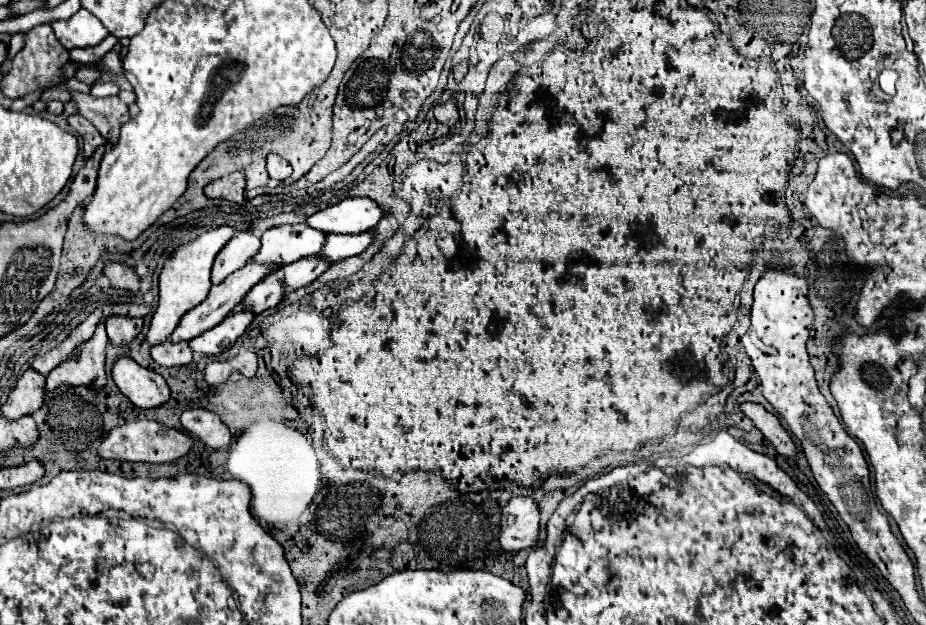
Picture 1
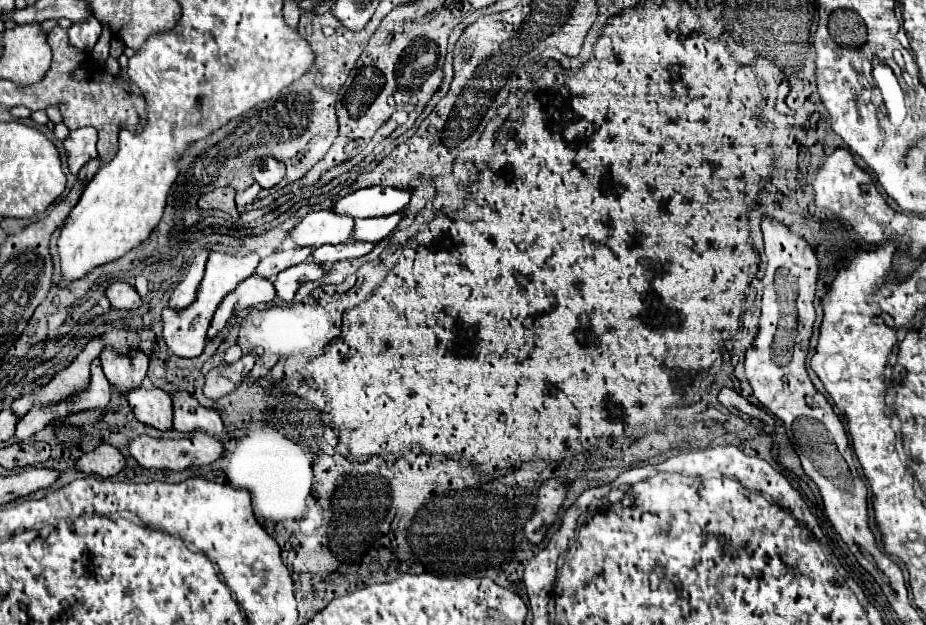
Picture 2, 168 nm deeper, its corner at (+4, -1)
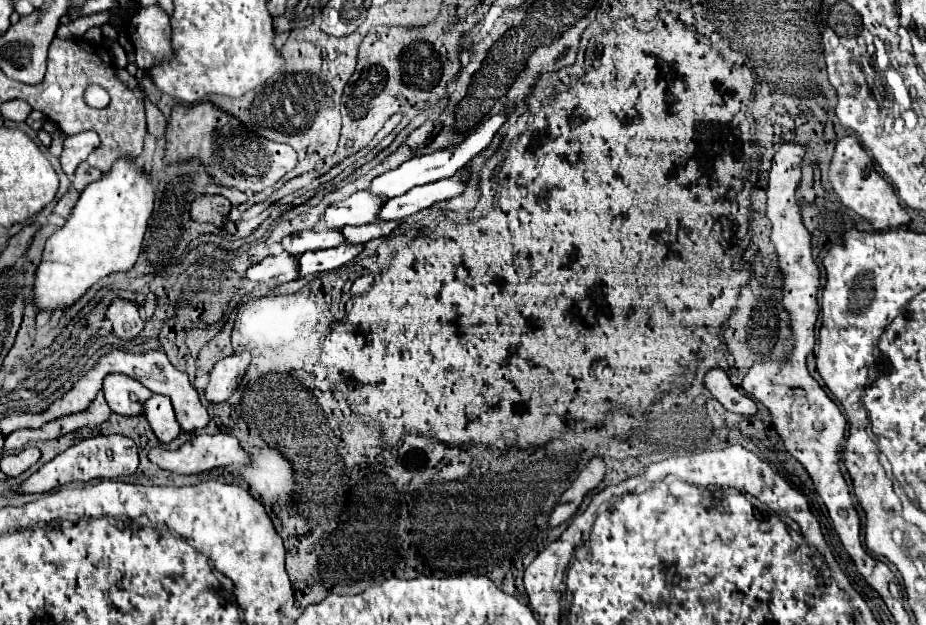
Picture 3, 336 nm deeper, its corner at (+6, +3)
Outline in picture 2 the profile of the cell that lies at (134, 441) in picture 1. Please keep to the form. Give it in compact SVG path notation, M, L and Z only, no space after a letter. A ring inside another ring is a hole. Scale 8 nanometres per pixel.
M140 434L126 442L126 450L142 468L168 468L168 470L184 470L188 466L206 466L222 456L222 444L208 434L194 434L192 438L152 438L148 434Z

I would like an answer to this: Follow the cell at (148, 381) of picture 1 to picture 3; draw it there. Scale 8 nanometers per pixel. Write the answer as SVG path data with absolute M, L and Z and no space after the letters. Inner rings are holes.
M154 394L150 400L146 400L146 420L150 422L156 438L162 444L172 442L180 434L180 424L176 420L174 408L170 404L170 398L162 394Z

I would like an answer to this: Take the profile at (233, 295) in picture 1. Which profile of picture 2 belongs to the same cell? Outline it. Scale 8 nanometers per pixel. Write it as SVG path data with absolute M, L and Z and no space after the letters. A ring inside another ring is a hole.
M288 248L288 250L278 250L266 258L260 260L258 268L256 268L256 276L260 278L274 278L278 272L282 272L284 268L302 264L308 260L308 256L312 254L310 248Z

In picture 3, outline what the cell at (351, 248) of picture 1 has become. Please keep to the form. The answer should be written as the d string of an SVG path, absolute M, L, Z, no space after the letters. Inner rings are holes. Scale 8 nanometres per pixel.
M464 166L450 178L436 180L436 182L430 182L424 186L416 186L402 196L390 198L388 204L380 212L380 220L402 220L424 208L430 208L436 202L456 198L456 196L464 194L468 178L470 178L470 170Z

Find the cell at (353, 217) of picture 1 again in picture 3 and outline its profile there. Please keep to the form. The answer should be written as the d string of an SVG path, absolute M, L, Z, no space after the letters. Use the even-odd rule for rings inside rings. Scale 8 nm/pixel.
M506 104L506 110L504 112L498 112L494 116L490 116L488 120L484 120L480 126L474 128L474 132L470 132L460 144L454 144L454 146L448 146L444 150L436 150L432 154L424 154L424 156L416 156L416 158L410 158L406 160L404 164L400 164L398 168L378 176L372 180L372 186L370 186L370 192L374 194L384 194L386 198L394 198L394 196L400 196L402 192L408 192L410 188L418 186L418 184L430 184L430 180L442 180L446 176L452 176L454 172L458 172L458 168L466 166L476 154L480 154L486 146L490 146L494 134L504 126L508 114L514 110L516 104Z

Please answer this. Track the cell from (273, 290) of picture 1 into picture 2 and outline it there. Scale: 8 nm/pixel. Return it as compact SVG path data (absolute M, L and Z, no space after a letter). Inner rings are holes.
M298 264L292 266L284 272L280 272L274 280L274 290L276 290L276 298L284 300L284 302L292 302L296 290L300 284L308 282L308 280L318 280L324 274L324 266L320 264Z

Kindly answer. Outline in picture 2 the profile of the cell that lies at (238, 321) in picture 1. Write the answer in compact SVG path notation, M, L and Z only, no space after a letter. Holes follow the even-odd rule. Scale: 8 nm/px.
M250 276L248 280L242 280L236 290L232 290L216 310L216 316L208 328L206 340L214 340L224 328L232 326L234 316L240 310L246 310L254 304L266 304L274 300L276 292L272 288L272 280L260 280L260 276Z

